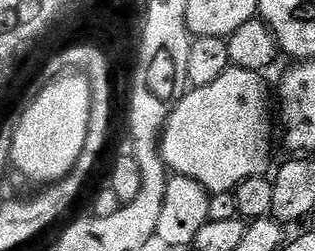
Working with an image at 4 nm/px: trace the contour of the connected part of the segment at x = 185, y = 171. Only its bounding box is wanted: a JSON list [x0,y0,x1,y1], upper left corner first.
[159,66,273,194]

